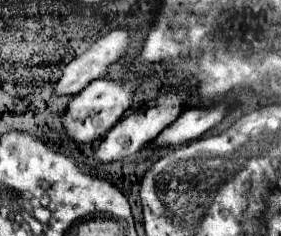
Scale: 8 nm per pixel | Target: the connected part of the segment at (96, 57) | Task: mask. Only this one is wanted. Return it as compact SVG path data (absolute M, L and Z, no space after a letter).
M115 29L97 43L91 45L83 55L75 57L63 71L57 83L59 95L79 93L91 81L103 77L111 65L115 65L131 45L131 33L125 29Z

